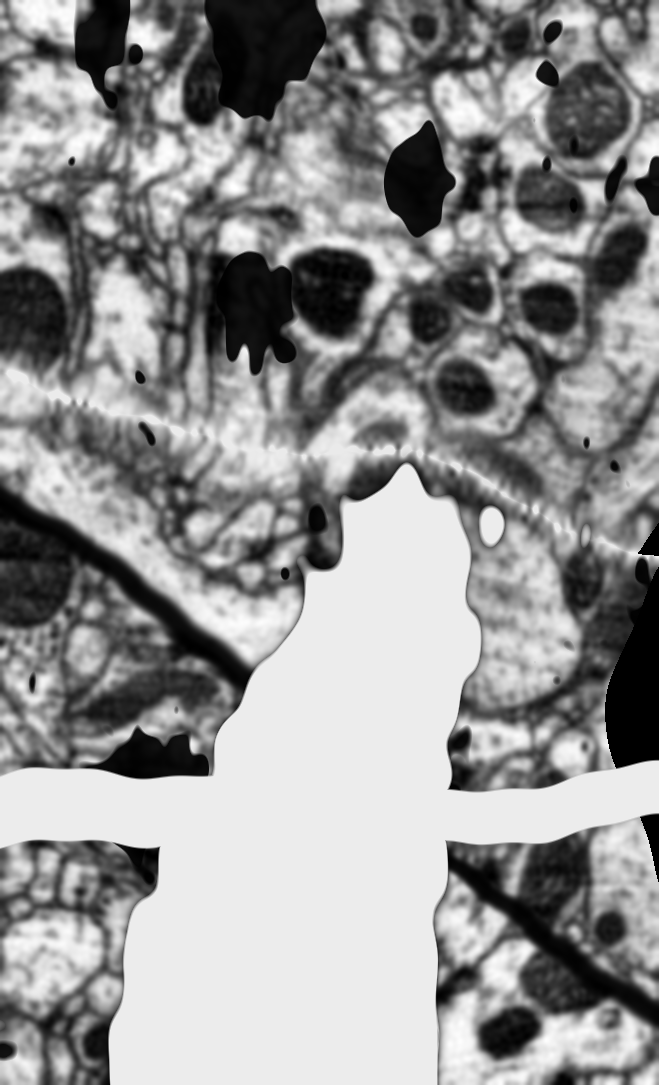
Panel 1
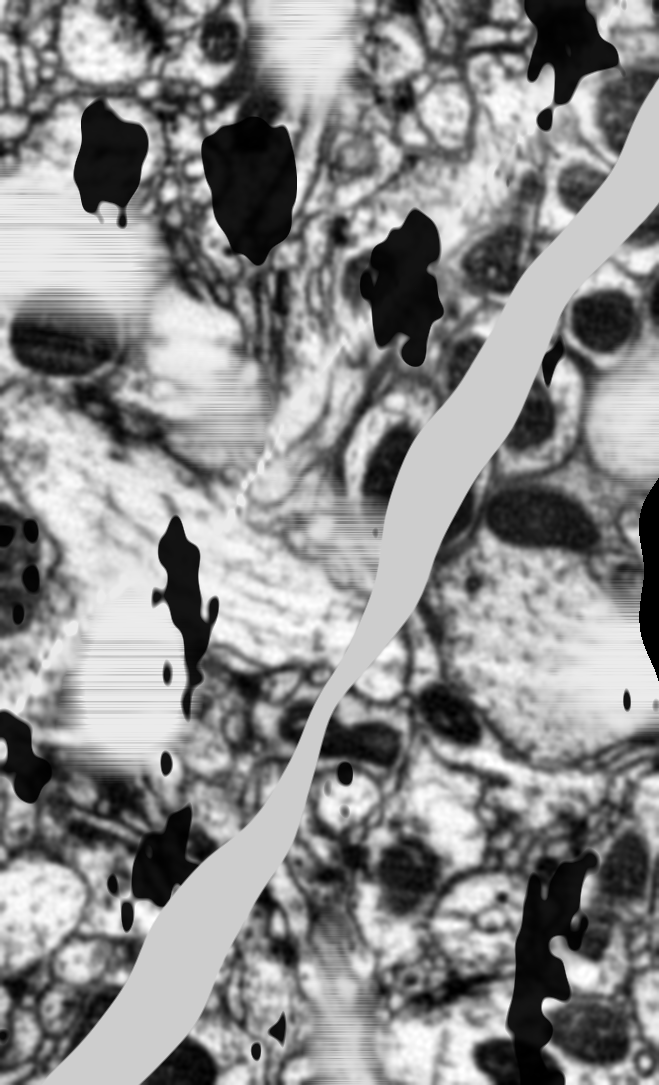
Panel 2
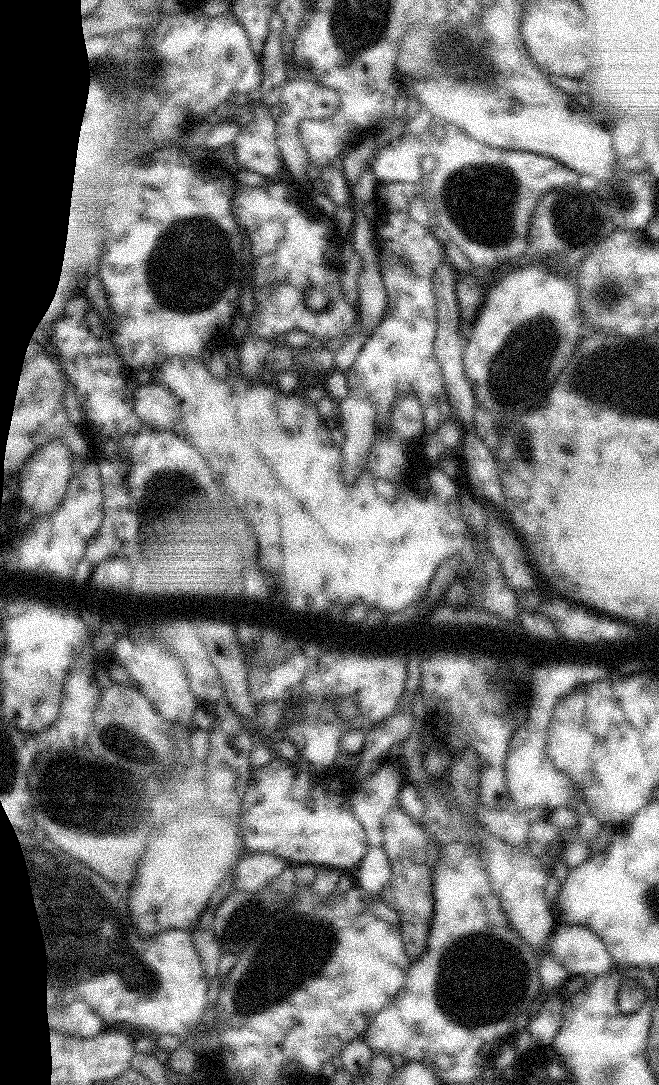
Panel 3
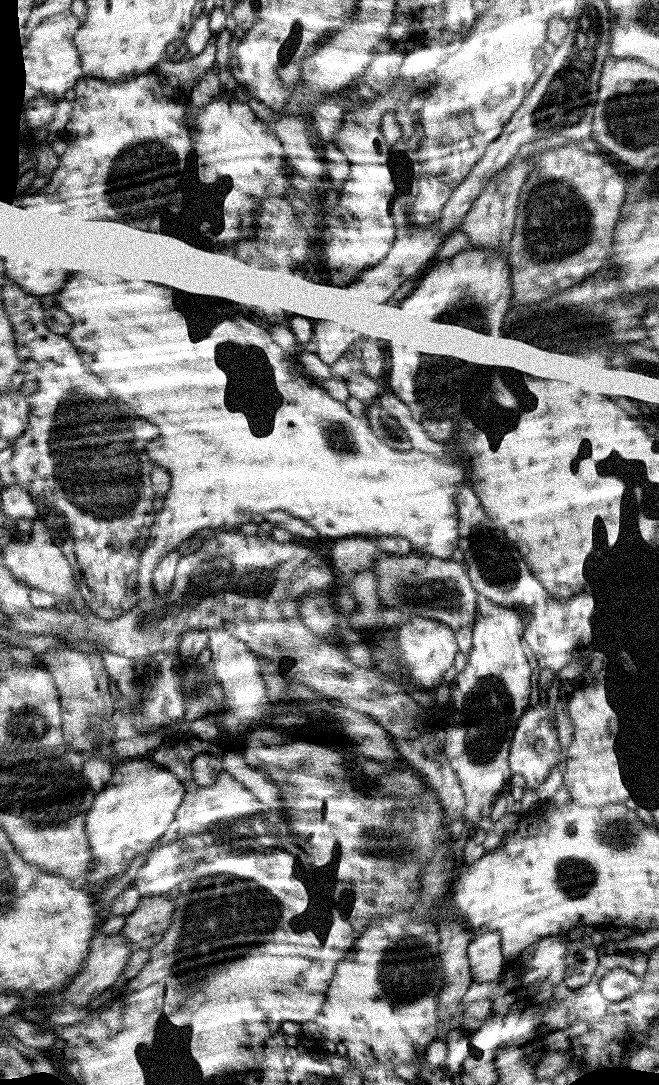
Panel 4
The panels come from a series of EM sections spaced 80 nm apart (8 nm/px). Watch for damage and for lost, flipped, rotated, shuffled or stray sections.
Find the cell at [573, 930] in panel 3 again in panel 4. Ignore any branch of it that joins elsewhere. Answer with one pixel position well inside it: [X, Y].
[486, 954]

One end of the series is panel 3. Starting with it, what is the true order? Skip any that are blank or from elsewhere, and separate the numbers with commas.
3, 1, 2, 4

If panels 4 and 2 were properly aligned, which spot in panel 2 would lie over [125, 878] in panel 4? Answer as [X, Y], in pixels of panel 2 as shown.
[35, 965]

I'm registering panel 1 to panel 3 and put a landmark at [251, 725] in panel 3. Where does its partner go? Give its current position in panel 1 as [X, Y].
[95, 845]

